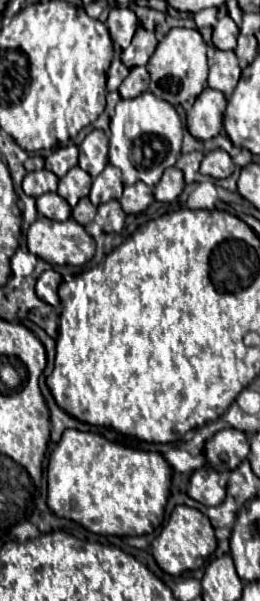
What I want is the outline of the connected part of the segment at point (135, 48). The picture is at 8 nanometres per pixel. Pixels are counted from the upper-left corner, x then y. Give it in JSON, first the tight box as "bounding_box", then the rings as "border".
{"bounding_box":[121,27,157,67],"border":[[[139,27],[137,33],[135,33],[135,37],[132,39],[131,45],[123,51],[121,61],[123,61],[127,67],[147,65],[147,61],[149,61],[149,57],[153,55],[155,47],[157,47],[155,33]]]}

